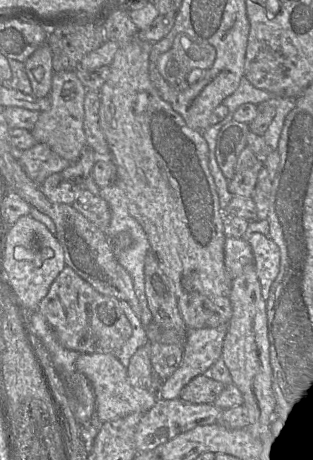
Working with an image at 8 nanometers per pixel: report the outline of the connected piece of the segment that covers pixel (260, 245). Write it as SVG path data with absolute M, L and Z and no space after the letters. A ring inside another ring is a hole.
M259 232L248 237L254 255L256 273L260 281L262 297L267 301L271 286L280 270L280 250L270 238Z

